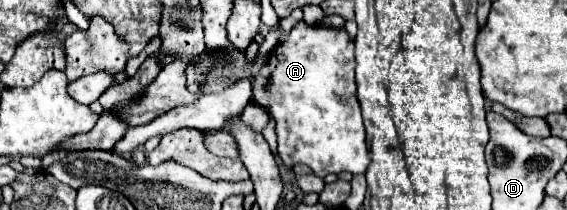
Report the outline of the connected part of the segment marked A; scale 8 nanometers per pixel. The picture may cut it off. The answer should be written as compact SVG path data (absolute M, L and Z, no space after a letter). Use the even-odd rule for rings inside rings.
M299 20L287 38L279 42L273 50L267 52L265 58L261 58L259 74L253 74L253 66L257 64L257 56L247 62L245 52L237 52L237 48L229 48L229 68L215 66L213 70L207 70L207 52L203 52L201 60L191 60L191 66L187 66L187 84L189 90L197 90L199 96L205 92L223 92L229 84L247 78L253 86L251 102L261 106L269 118L275 122L275 134L279 142L279 156L285 166L305 164L313 170L315 176L323 178L327 172L339 174L339 172L351 172L351 174L365 174L369 166L369 154L367 154L367 142L365 142L365 128L361 118L361 108L357 102L357 86L355 86L355 42L347 34L345 28L325 28L325 26L309 26L303 20ZM233 72L227 80L223 80L225 74Z

